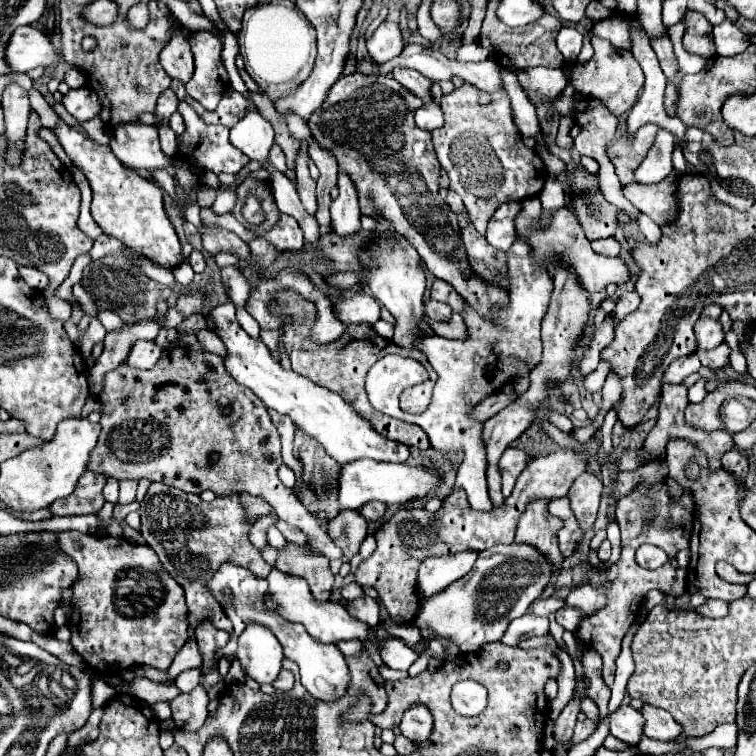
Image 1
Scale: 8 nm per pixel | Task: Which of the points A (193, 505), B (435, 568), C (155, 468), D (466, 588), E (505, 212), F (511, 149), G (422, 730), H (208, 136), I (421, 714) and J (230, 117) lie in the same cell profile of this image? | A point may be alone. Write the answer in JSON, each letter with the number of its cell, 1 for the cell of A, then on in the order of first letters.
{"A":1,"B":2,"C":3,"D":4,"E":5,"F":6,"G":7,"H":8,"I":7,"J":9}

